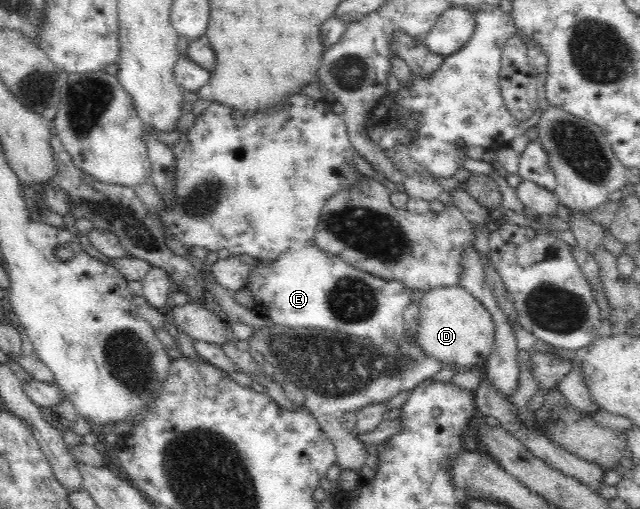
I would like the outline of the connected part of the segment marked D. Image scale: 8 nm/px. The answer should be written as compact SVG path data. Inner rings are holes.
M458 285L429 290L422 294L417 304L419 323L416 337L426 356L466 368L476 364L484 366L494 346L494 323L478 299Z

